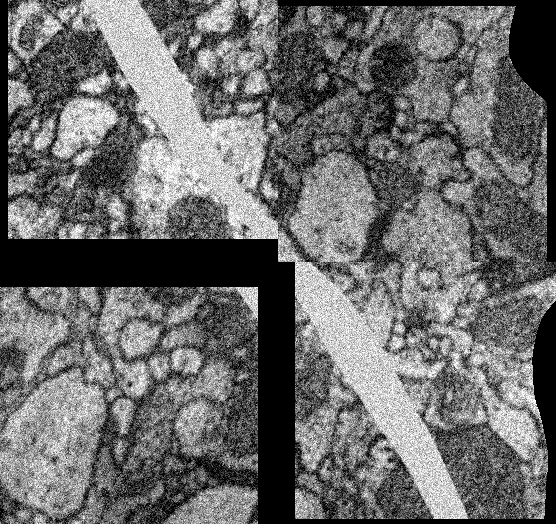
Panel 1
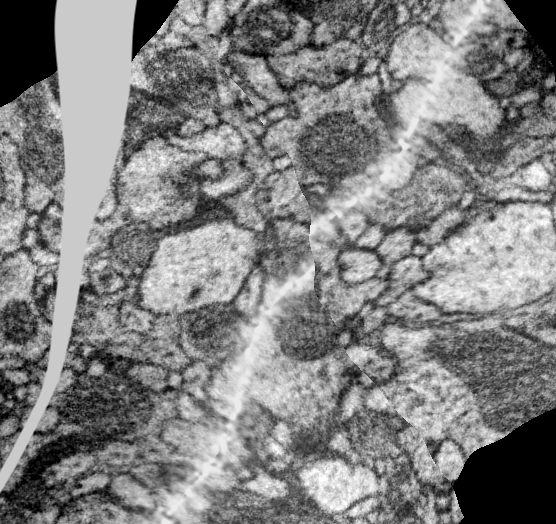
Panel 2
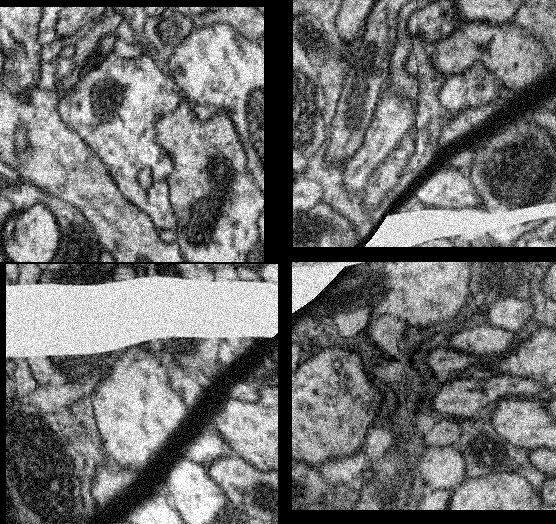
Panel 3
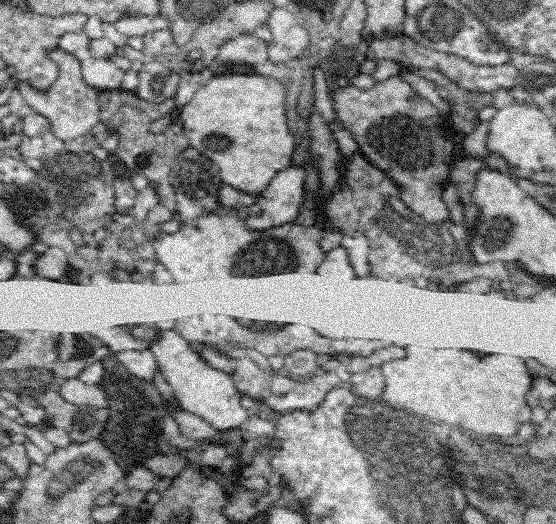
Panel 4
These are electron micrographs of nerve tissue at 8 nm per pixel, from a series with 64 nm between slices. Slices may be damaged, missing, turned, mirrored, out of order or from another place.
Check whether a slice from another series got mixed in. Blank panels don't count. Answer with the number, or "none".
3

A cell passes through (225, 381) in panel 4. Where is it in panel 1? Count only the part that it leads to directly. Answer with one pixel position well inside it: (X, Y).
(83, 121)

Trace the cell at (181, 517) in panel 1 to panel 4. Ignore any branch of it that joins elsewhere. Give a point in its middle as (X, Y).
(516, 239)

